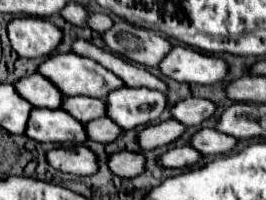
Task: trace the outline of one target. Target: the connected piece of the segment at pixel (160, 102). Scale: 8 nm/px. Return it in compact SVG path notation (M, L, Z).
M118 88L106 98L106 114L124 130L152 124L166 108L166 94L150 88Z

